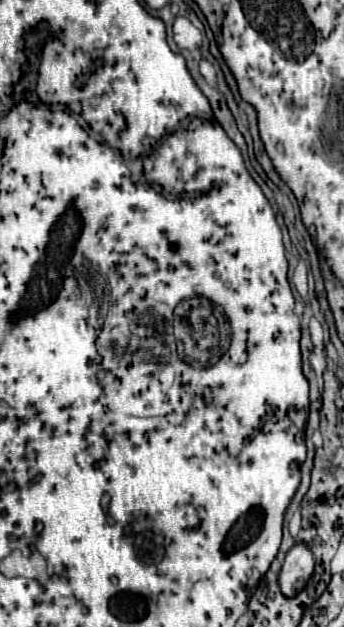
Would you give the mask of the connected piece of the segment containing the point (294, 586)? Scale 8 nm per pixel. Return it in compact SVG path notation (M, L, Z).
M296 544L284 560L282 572L280 572L280 588L286 598L294 598L300 590L304 590L306 582L310 580L314 572L314 556L310 548L304 544Z

